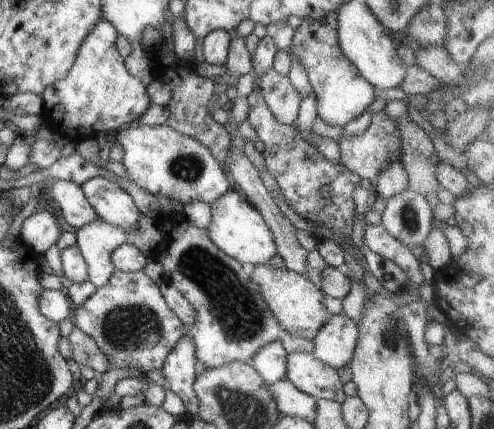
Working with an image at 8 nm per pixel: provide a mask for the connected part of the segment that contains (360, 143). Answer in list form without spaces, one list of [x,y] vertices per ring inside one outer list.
[[[383,111],[372,116],[370,126],[361,135],[349,137],[343,131],[342,137],[337,143],[341,164],[347,170],[359,175],[361,179],[368,179],[372,183],[376,182],[378,174],[386,163],[392,160],[400,160],[399,157],[402,151],[402,144],[397,131],[397,121],[387,117]]]

